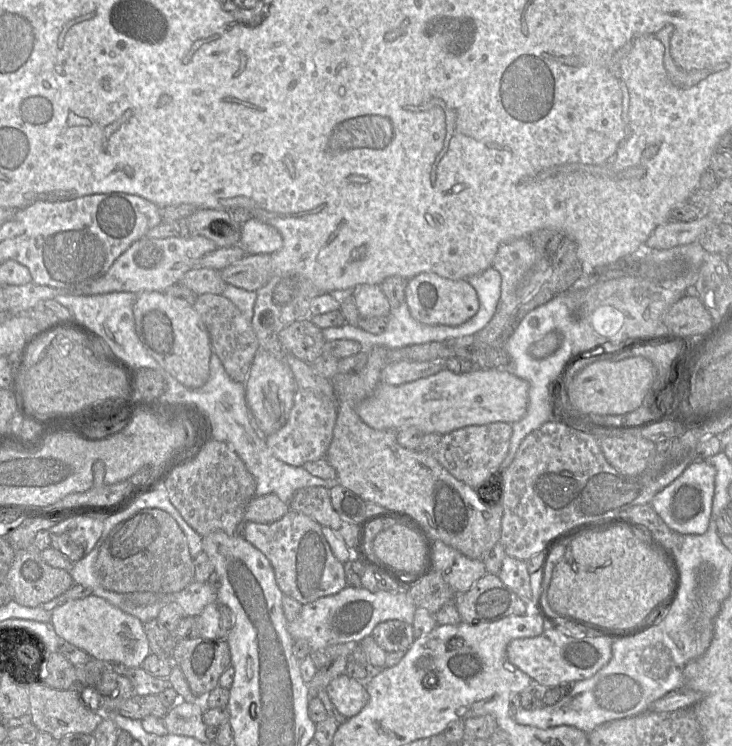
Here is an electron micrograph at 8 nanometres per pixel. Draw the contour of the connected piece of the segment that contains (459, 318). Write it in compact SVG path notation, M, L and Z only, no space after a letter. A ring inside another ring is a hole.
M428 272L408 279L405 302L413 318L427 325L461 325L475 316L480 306L478 295L467 280L448 279Z

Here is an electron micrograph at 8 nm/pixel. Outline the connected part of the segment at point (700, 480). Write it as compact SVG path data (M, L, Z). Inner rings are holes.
M695 460L671 484L658 492L651 506L673 531L681 534L703 534L708 530L715 492L716 469L705 460Z

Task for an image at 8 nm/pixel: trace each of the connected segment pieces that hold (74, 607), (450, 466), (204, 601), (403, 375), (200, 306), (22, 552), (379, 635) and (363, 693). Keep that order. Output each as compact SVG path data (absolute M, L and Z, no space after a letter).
M93 594L55 606L51 611L50 622L60 639L84 650L94 659L140 668L151 653L143 622Z
M505 422L466 426L442 435L439 450L434 457L457 480L464 482L473 489L477 489L487 484L489 477L499 470L501 463L508 454L511 435L512 424Z
M192 581L186 588L174 594L174 602L178 604L182 617L197 617L207 605L217 600L217 592L208 582Z
M444 360L387 363L381 371L380 382L390 385L401 385L434 375L442 369L446 369Z
M198 295L193 307L208 330L212 352L221 360L229 377L235 382L245 383L254 356L260 349L251 321L247 320L242 312L223 295Z
M33 547L15 550L15 556L9 566L5 583L10 588L12 600L26 607L38 607L65 593L74 585L69 571L48 565Z
M397 619L379 623L370 636L387 653L406 652L416 639L413 625Z
M346 673L333 679L325 690L337 710L347 718L358 714L369 700L365 685Z

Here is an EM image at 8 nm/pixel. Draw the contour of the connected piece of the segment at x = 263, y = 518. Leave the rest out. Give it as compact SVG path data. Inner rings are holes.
M275 494L255 496L246 507L244 521L269 524L281 519L289 510L288 503Z

